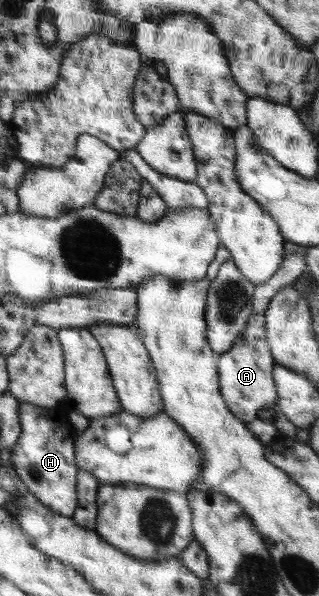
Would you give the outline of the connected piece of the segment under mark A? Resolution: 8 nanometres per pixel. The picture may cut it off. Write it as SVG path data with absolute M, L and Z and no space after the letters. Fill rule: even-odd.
M252 313L246 328L238 334L230 350L219 354L220 394L228 402L228 408L244 423L258 419L260 410L270 409L279 398L272 371L276 361L267 343L267 327L264 314Z

